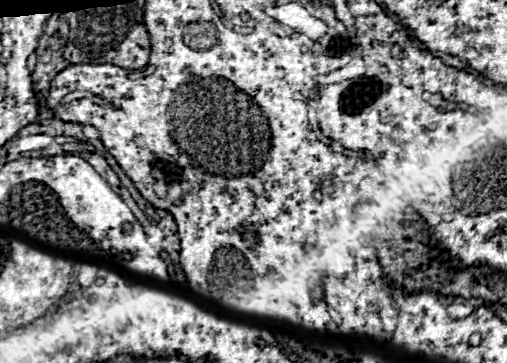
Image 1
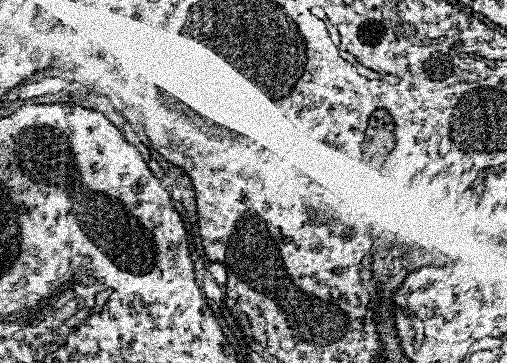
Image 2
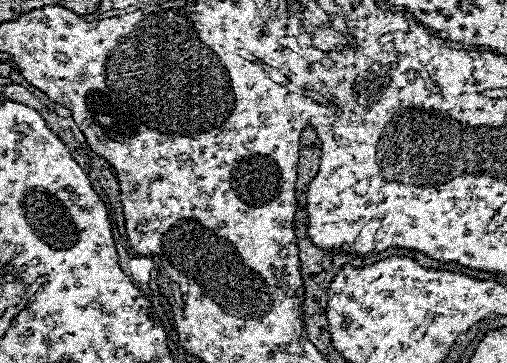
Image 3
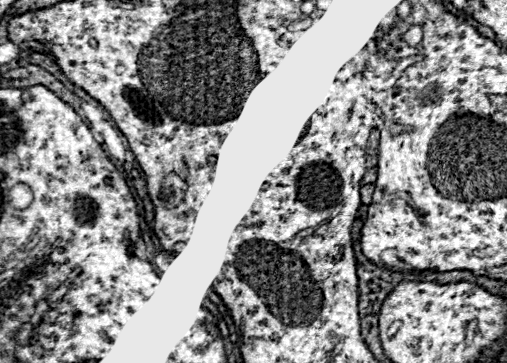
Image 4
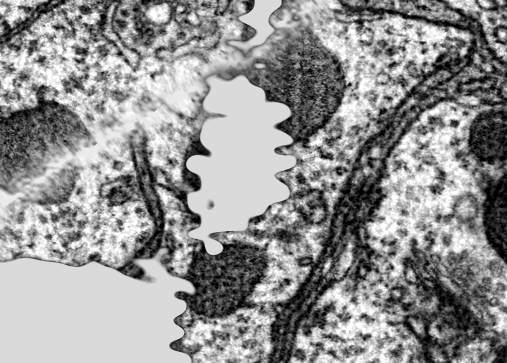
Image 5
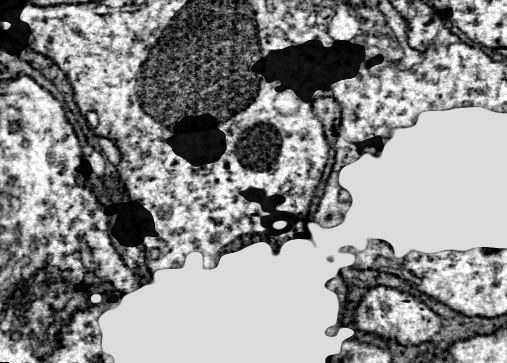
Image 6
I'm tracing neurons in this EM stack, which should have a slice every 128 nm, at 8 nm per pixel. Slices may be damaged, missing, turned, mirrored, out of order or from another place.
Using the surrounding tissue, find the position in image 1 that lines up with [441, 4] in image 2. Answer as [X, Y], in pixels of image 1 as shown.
[431, 52]

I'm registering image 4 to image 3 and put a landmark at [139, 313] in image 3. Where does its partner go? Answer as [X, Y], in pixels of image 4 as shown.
[202, 328]

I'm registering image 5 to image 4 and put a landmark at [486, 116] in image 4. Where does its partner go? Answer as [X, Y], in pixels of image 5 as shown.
[31, 108]

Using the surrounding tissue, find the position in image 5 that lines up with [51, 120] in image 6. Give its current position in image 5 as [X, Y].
[421, 133]

